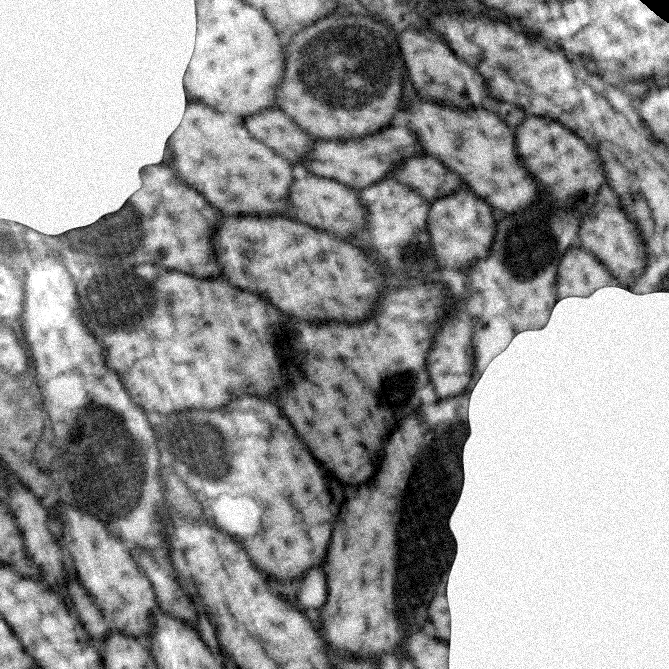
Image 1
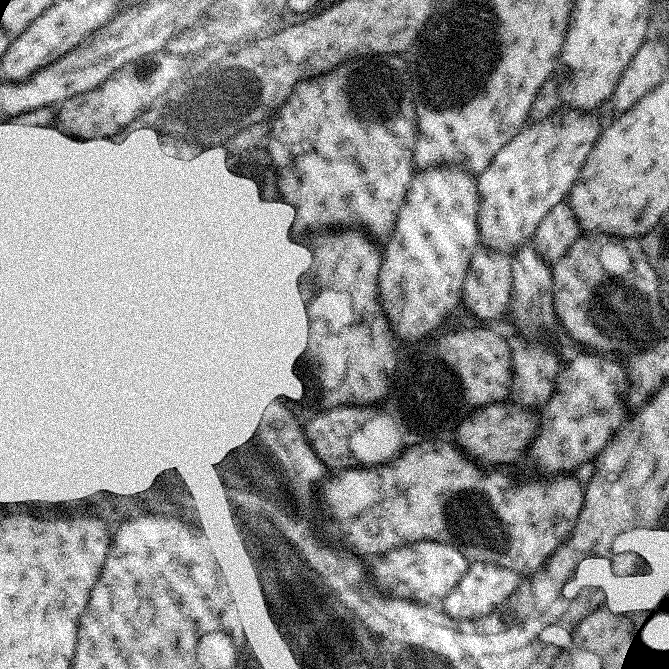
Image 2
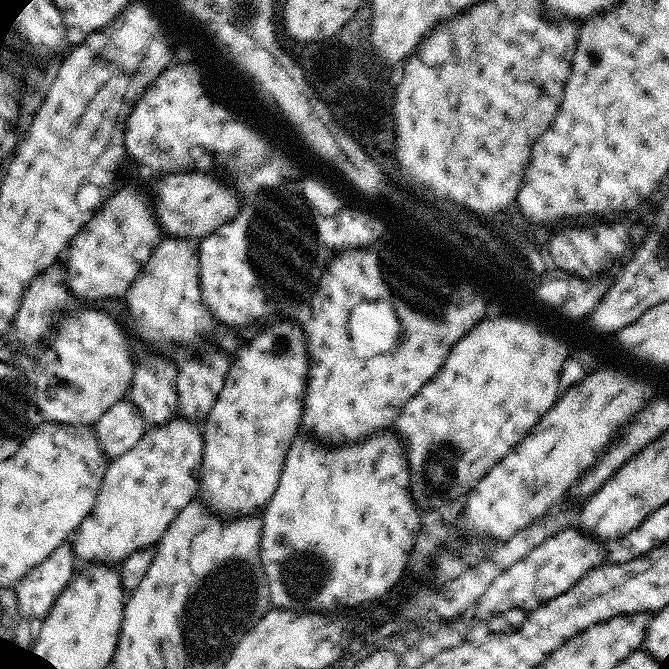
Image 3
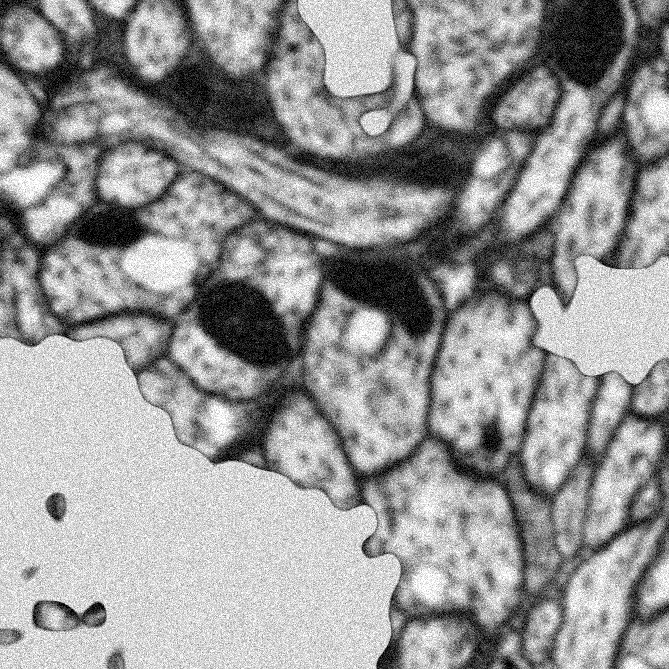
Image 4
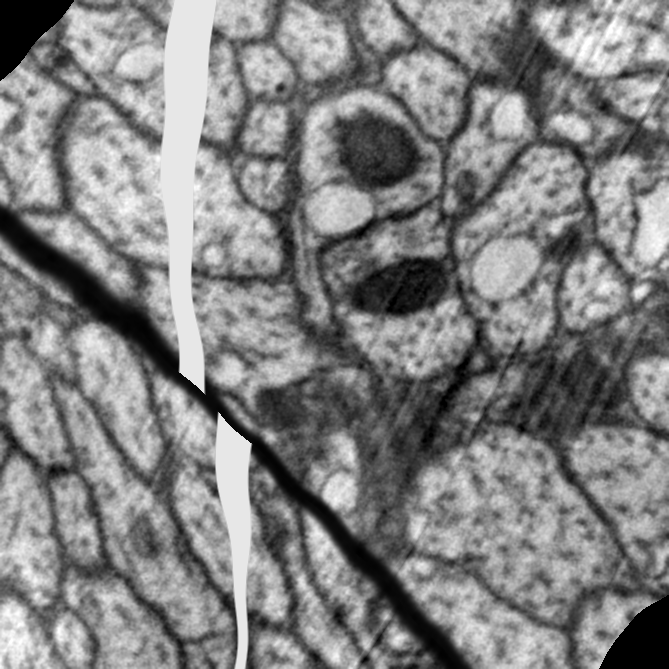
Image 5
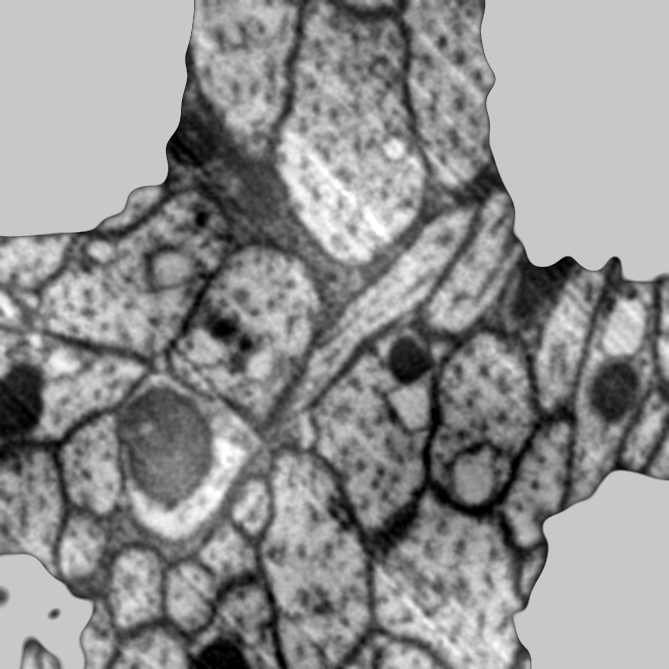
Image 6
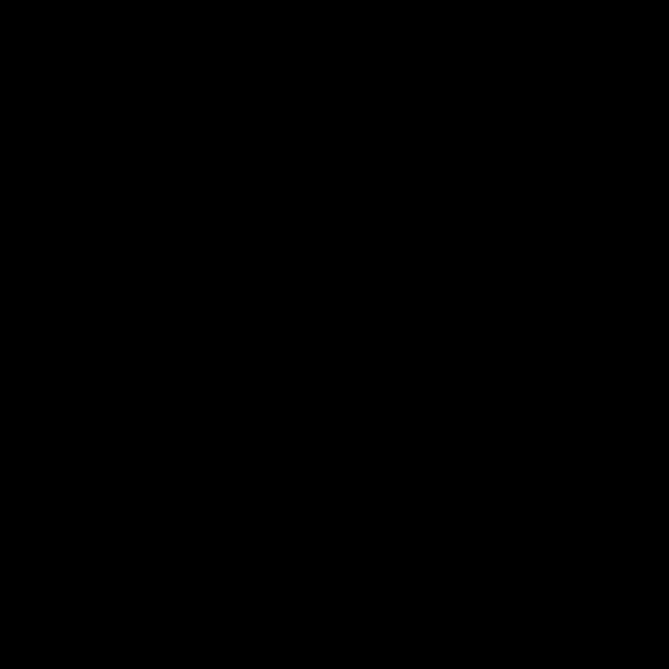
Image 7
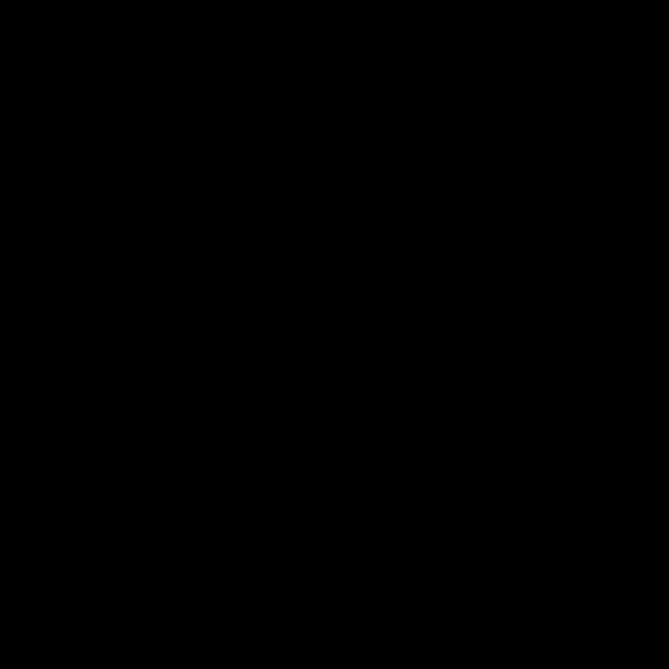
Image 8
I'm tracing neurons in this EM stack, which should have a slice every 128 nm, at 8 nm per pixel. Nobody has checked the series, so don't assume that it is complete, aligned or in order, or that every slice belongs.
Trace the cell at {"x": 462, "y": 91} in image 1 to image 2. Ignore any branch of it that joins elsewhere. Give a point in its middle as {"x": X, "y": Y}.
{"x": 645, "y": 369}

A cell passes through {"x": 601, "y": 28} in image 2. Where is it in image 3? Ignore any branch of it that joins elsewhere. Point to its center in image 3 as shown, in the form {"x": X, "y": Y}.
{"x": 79, "y": 635}

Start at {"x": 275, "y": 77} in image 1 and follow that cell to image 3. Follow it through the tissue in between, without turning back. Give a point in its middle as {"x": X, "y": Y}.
{"x": 11, "y": 517}

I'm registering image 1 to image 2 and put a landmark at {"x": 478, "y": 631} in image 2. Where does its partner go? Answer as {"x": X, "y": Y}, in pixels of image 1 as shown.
{"x": 647, "y": 227}

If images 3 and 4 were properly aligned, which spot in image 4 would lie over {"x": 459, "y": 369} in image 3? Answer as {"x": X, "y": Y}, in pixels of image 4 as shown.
{"x": 455, "y": 337}

